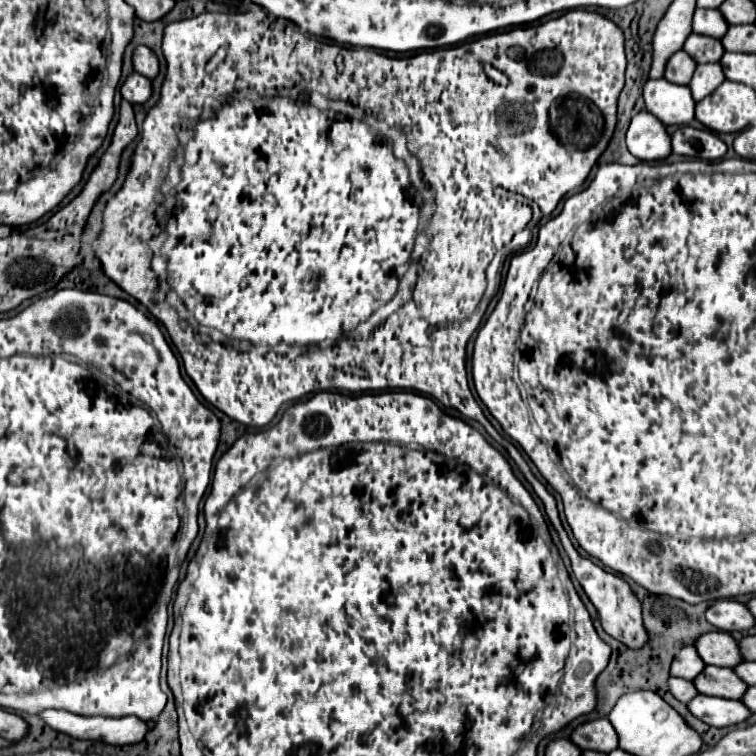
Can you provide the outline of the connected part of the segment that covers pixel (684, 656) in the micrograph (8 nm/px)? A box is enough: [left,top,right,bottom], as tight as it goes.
[671,645,705,681]

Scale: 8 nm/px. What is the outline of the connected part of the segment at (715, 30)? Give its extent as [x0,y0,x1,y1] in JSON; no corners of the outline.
[693,9,729,37]

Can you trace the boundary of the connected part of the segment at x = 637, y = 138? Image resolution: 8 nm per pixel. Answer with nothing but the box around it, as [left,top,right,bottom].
[627,111,671,161]

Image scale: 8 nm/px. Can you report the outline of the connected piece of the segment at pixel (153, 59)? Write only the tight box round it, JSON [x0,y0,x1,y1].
[133,47,159,79]

